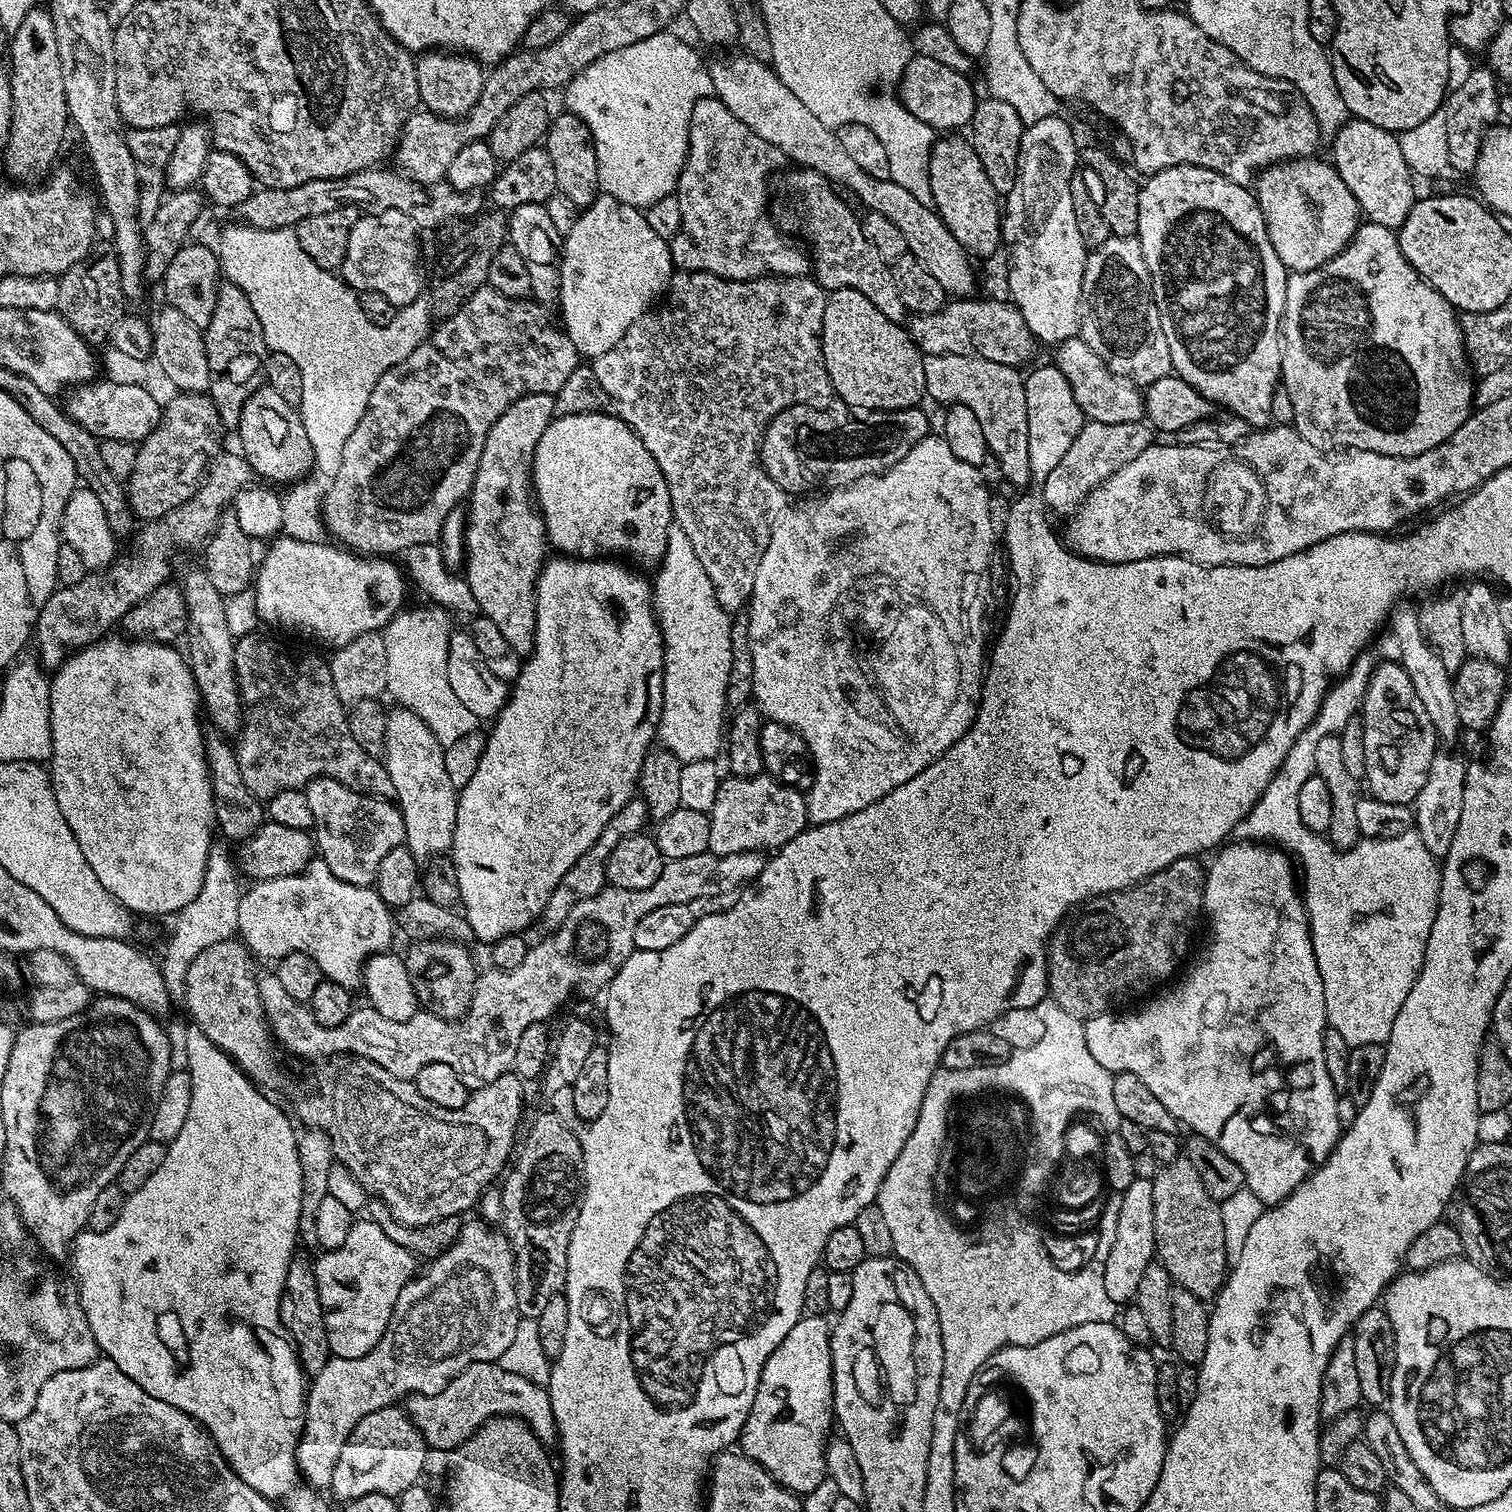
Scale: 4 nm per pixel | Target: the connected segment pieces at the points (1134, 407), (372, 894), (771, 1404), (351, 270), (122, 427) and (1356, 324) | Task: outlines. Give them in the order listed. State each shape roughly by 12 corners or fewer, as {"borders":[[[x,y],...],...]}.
{"borders":[[[1079,335],[1054,365],[1085,421],[1141,422],[1141,389]],[[314,858],[238,902],[253,957],[310,954],[354,990],[396,927]],[[830,1324],[766,1358],[738,1441],[782,1487],[826,1479]],[[399,210],[361,215],[339,275],[396,309],[422,296],[420,240]],[[93,379],[62,407],[100,440],[139,445],[162,411],[140,384]],[[1361,223],[1289,275],[1310,446],[1387,456],[1473,411],[1457,309]]]}

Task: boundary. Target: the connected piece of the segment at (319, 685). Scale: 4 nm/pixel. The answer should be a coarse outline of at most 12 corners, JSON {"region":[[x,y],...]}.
{"region":[[239,637],[246,790],[325,776],[392,800],[348,733],[329,661]]}

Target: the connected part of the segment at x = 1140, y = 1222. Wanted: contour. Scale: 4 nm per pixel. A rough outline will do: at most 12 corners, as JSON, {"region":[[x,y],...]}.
{"region":[[1154,1190],[1122,1194],[1104,1267],[1117,1306],[1135,1297],[1154,1263]]}

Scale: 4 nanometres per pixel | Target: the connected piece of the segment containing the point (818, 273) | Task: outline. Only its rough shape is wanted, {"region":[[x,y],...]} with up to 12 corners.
{"region":[[809,168],[784,180],[778,220],[808,239],[814,279],[866,294],[903,325],[889,261]]}

